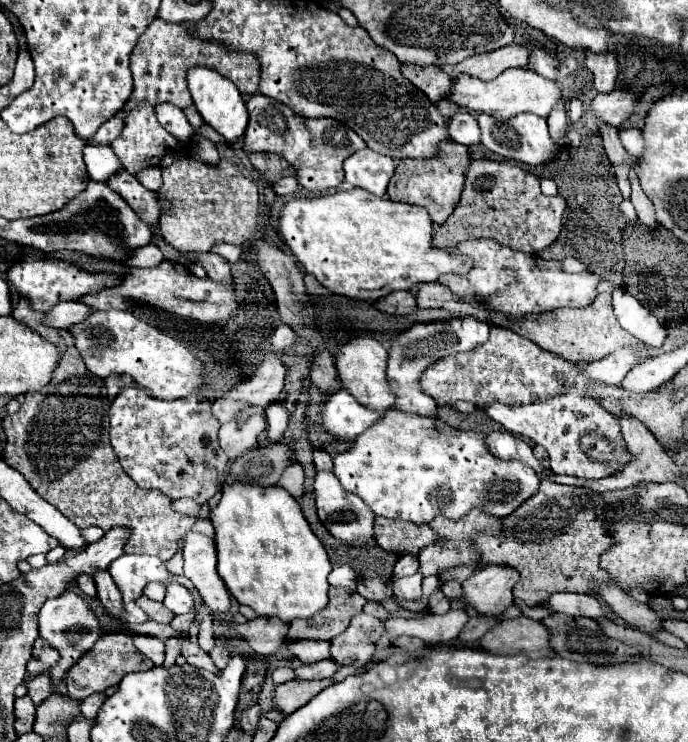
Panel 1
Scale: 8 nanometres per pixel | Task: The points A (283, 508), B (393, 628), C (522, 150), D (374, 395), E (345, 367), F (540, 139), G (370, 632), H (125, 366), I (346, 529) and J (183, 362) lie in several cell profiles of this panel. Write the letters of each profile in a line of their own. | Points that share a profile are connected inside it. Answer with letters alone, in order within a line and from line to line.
A
B
C F
D E
G
H J
I

